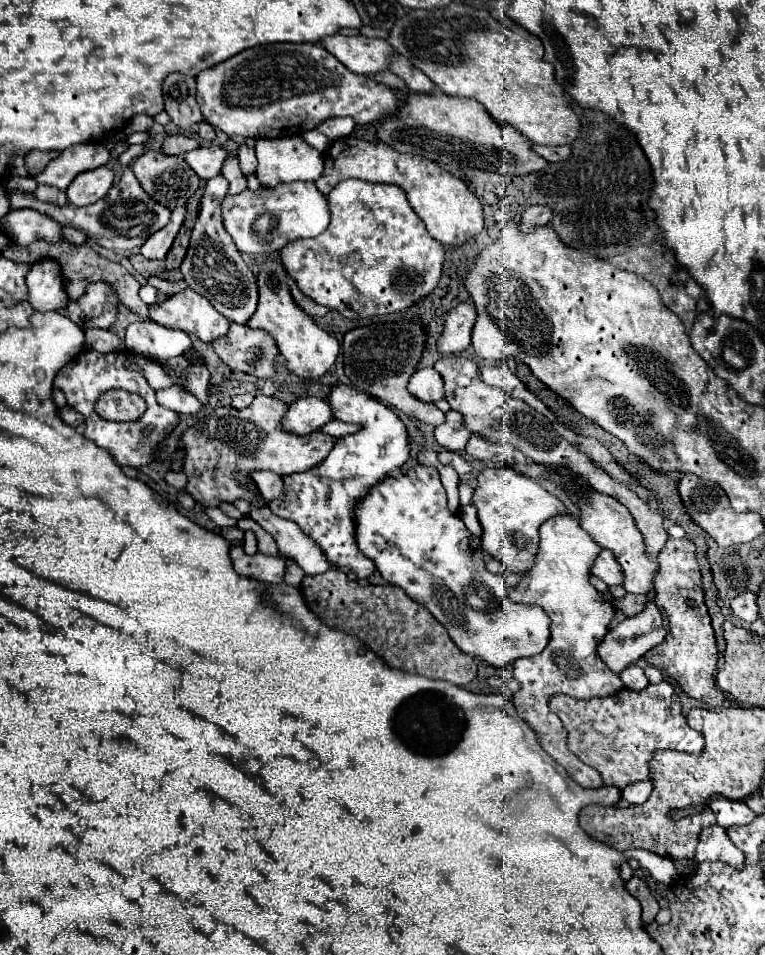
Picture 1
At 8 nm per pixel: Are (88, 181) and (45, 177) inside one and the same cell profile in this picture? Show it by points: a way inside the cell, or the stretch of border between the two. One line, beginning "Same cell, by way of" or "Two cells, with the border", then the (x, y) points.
Two cells, with the border (65, 191), (78, 174), (108, 165)

